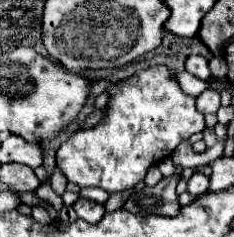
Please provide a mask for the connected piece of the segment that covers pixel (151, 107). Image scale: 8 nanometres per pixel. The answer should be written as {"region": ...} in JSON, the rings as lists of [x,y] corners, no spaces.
{"region":[[[152,67],[140,71],[138,75],[114,85],[108,89],[110,103],[106,117],[90,129],[76,131],[56,153],[56,167],[64,173],[64,177],[80,187],[100,187],[106,193],[116,193],[124,189],[132,189],[138,185],[146,171],[166,159],[180,141],[188,139],[194,133],[204,131],[204,115],[200,115],[194,107],[194,97],[182,93],[176,83],[176,75],[166,67]]]}

